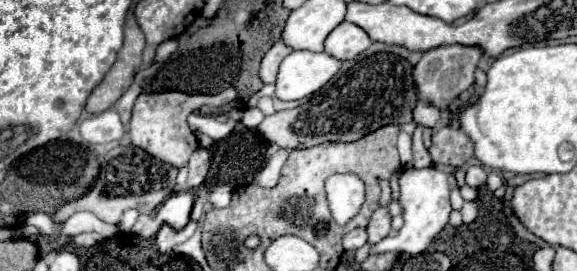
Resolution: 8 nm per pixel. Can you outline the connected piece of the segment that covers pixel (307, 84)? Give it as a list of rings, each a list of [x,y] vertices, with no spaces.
[[[292,51],[282,63],[276,77],[276,97],[296,101],[322,89],[340,69],[340,61],[326,53]]]

